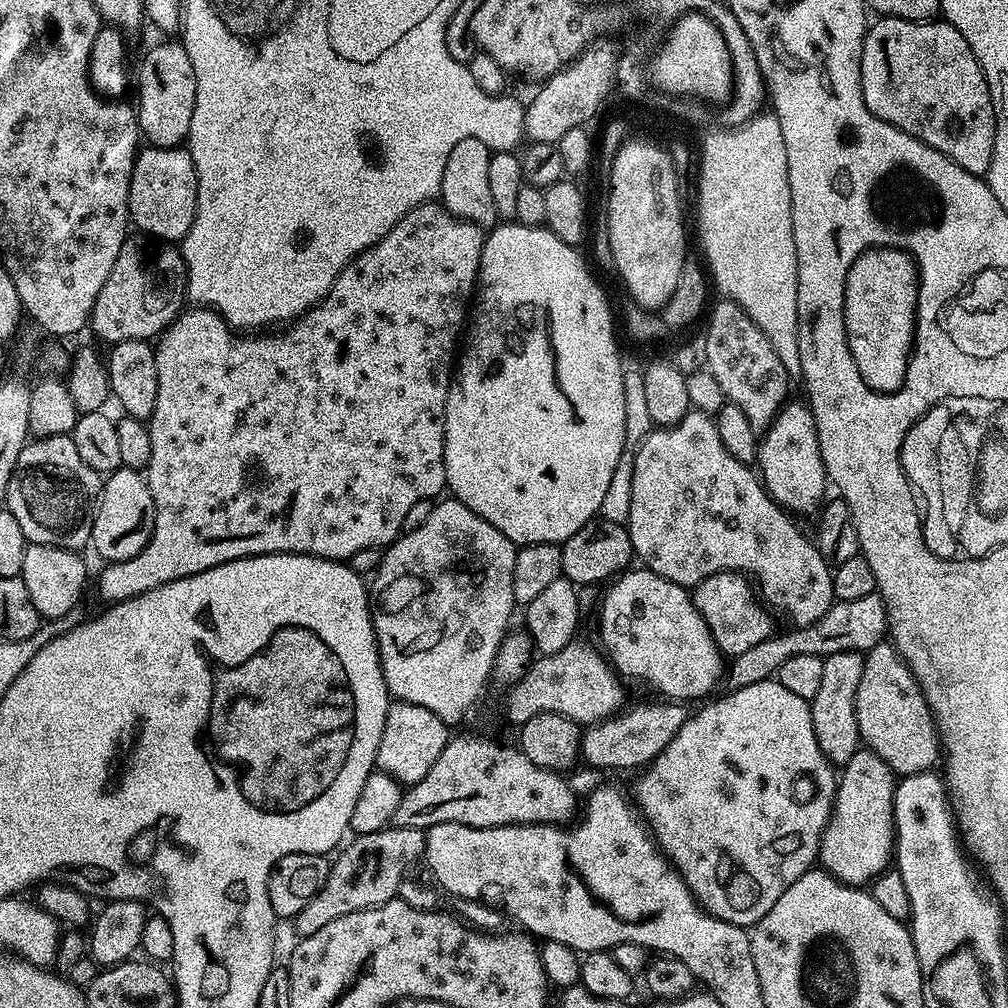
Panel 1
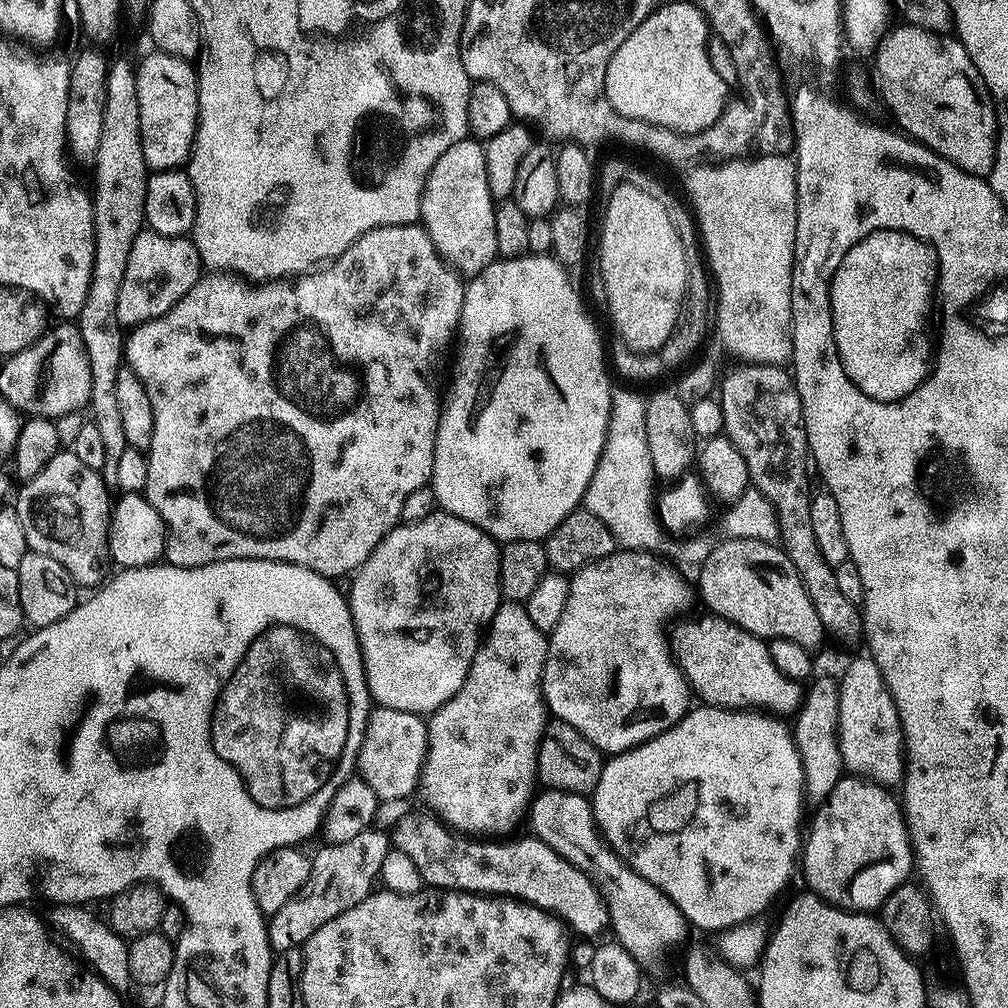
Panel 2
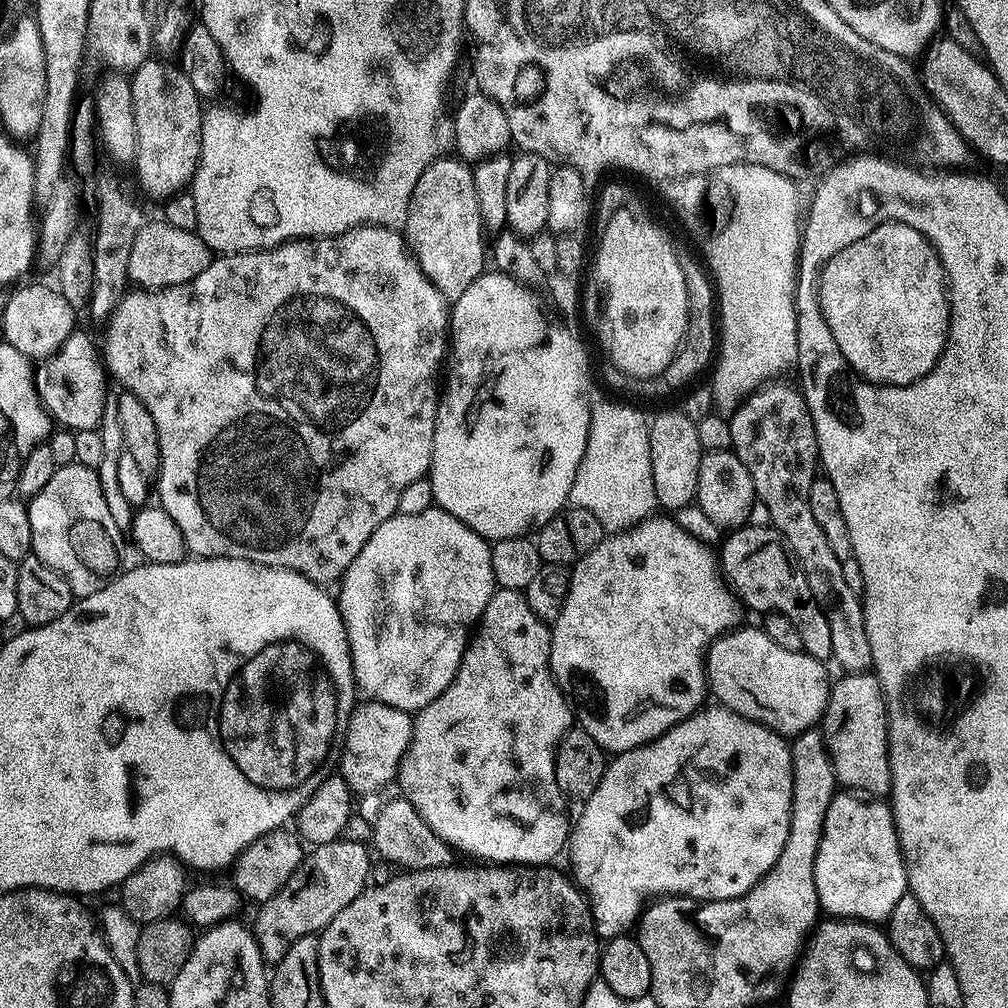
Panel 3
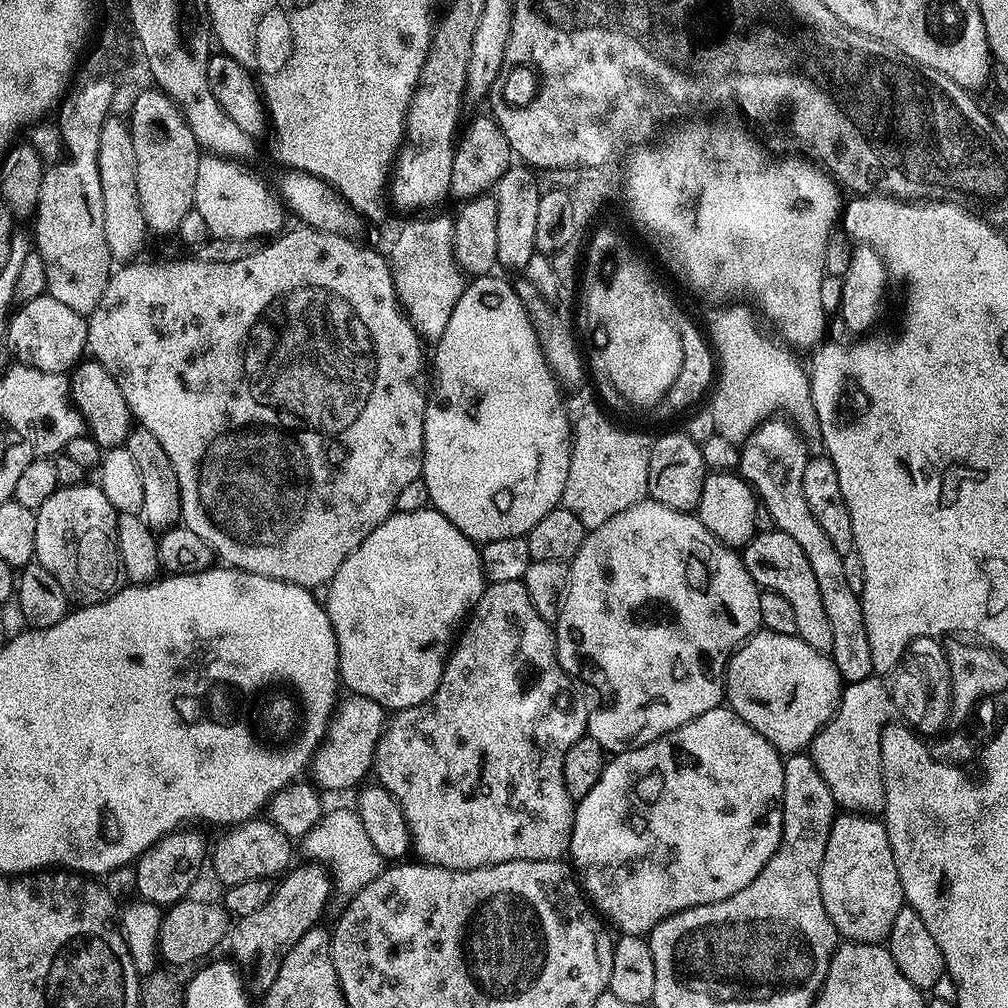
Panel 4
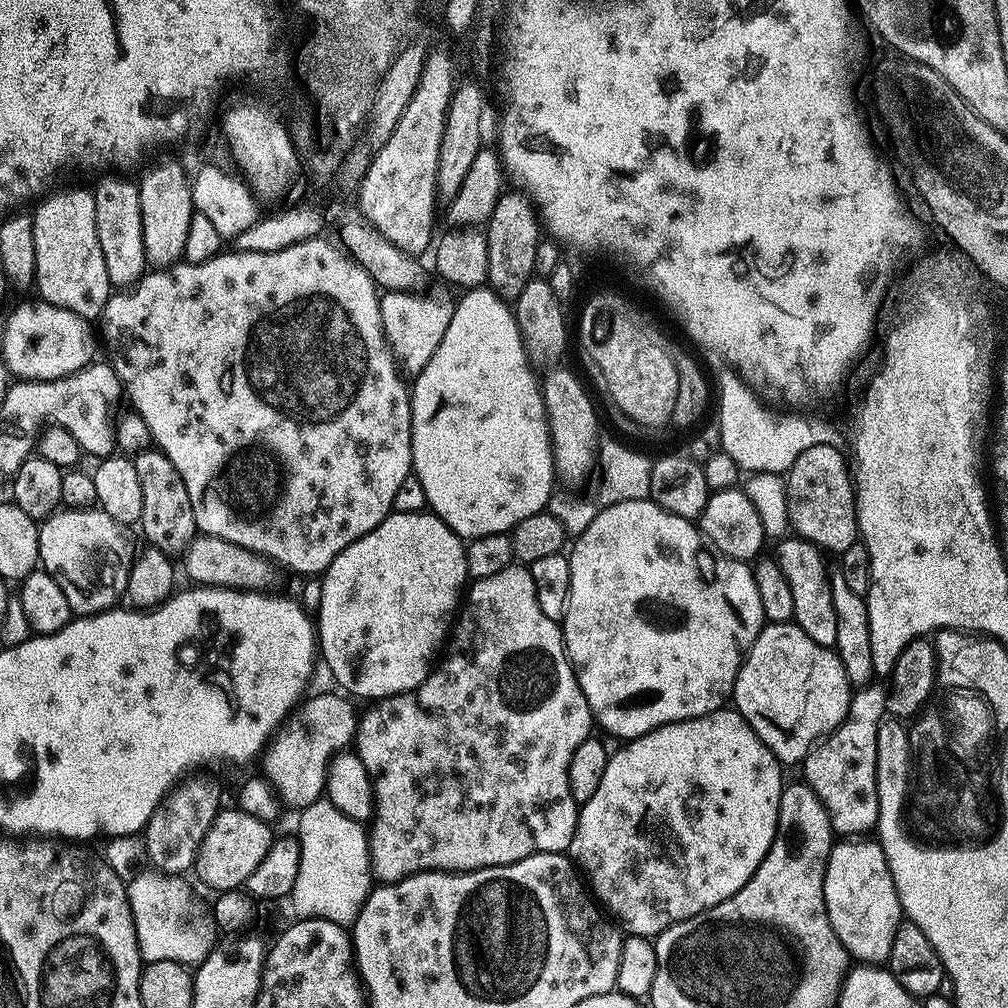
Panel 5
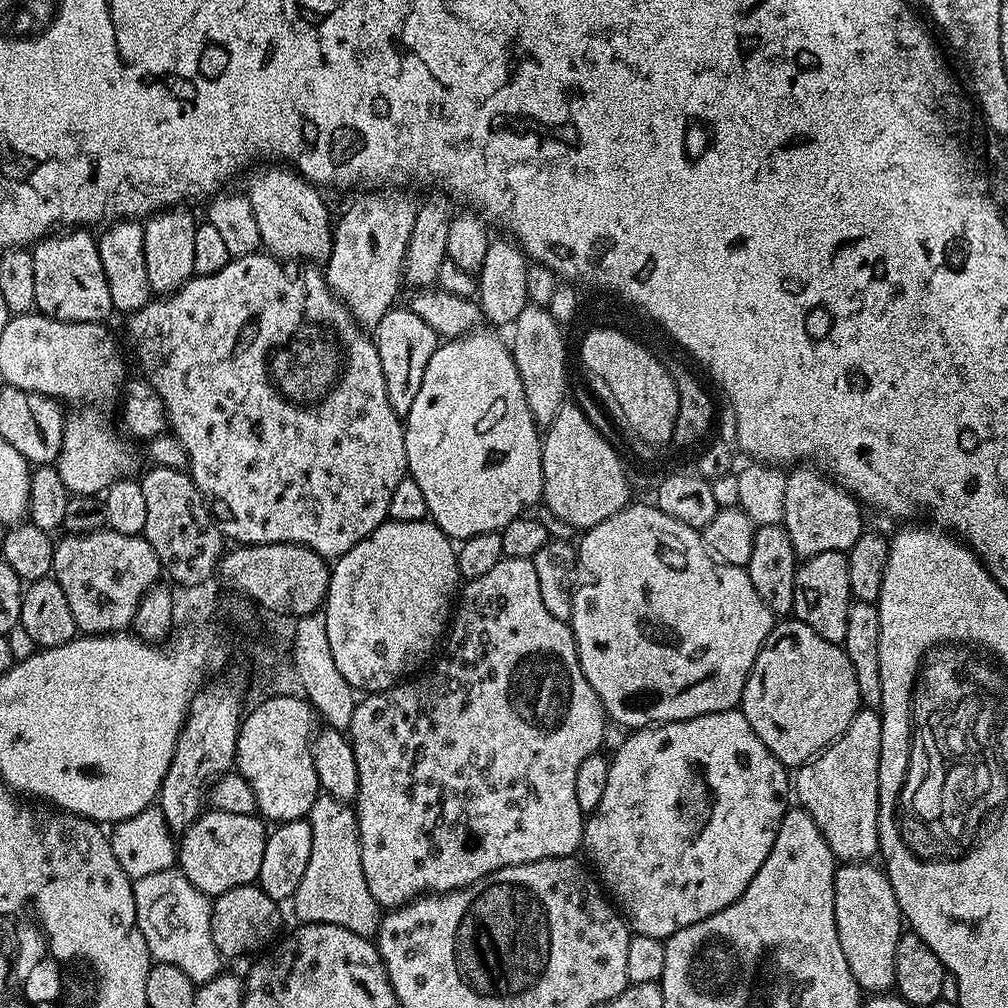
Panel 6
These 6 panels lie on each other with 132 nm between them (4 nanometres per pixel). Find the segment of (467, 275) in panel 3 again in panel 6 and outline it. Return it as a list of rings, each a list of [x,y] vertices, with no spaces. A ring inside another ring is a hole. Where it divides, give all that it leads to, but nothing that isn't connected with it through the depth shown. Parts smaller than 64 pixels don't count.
[[[393,306],[388,309],[382,322],[378,322],[378,326],[374,329],[374,339],[378,358],[382,358],[382,374],[386,378],[386,398],[390,398],[390,406],[394,406],[394,414],[407,418],[410,414],[410,406],[414,406],[414,398],[422,387],[422,377],[426,374],[426,366],[438,347],[436,332],[430,330],[430,326],[426,326],[426,322],[422,322],[422,318],[418,318],[418,314],[414,314],[411,307]]]

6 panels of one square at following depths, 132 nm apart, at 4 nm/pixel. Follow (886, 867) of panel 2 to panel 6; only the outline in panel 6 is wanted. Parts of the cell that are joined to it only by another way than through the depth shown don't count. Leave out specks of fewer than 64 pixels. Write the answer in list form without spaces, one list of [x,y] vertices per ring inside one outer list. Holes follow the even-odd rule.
[[[844,862],[837,867],[834,878],[834,918],[838,926],[838,942],[842,942],[842,954],[850,965],[854,982],[868,994],[884,994],[896,983],[894,974],[894,950],[898,950],[898,938],[902,931],[900,907],[894,898],[894,890],[883,867],[872,862]]]

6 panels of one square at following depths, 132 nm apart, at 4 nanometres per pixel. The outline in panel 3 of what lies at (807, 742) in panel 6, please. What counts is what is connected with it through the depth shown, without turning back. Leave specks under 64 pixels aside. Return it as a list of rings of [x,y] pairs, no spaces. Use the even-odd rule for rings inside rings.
[[[737,626],[722,636],[717,636],[706,651],[706,684],[717,696],[723,707],[742,714],[760,724],[779,732],[785,738],[795,738],[800,733],[821,723],[824,708],[828,704],[830,679],[823,663],[807,653],[782,650],[763,630],[763,627],[743,628]]]

